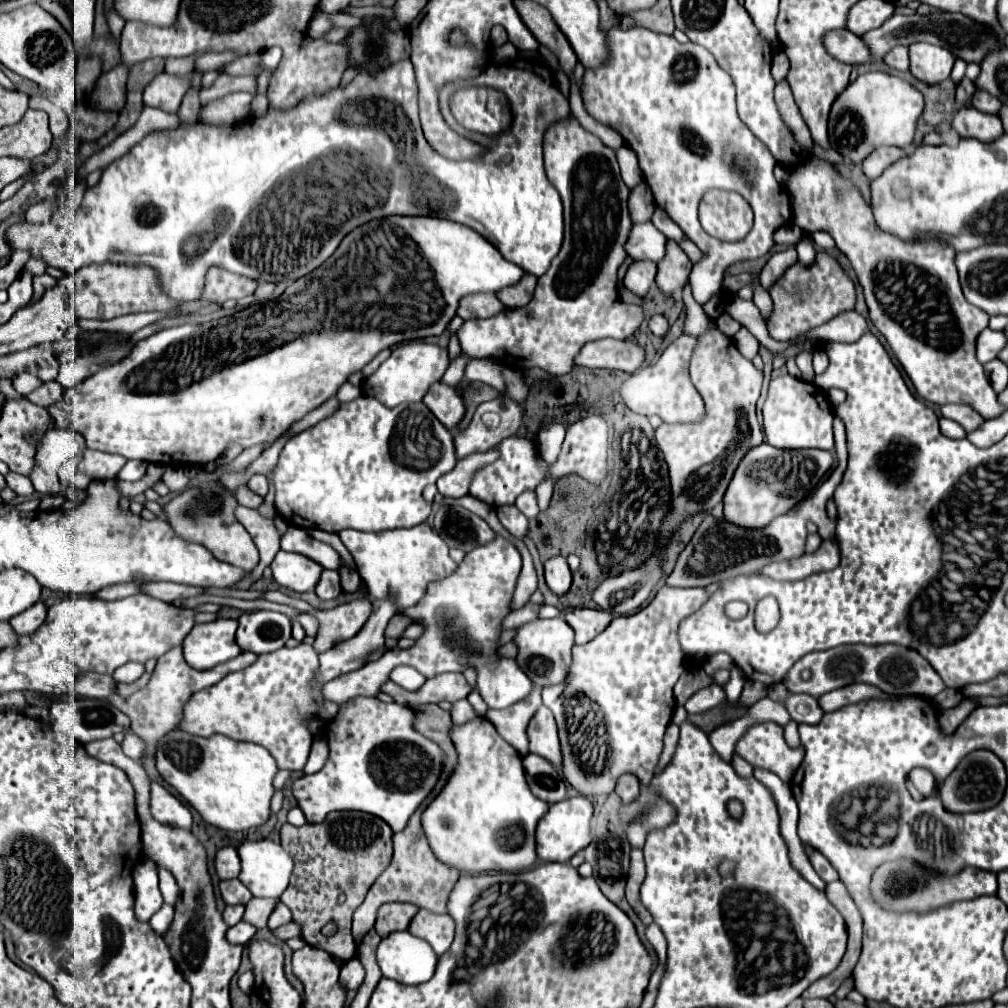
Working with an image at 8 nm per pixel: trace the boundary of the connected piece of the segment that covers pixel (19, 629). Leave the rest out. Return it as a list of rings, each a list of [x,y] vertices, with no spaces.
[[[37,602],[33,608],[21,612],[19,616],[13,616],[13,620],[9,620],[9,622],[11,622],[13,630],[19,636],[29,636],[29,634],[33,634],[41,626],[41,622],[45,620],[45,616],[47,616],[45,604],[43,602]]]

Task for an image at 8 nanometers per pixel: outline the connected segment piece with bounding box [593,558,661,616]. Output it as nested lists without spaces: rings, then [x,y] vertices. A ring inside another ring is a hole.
[[[655,558],[635,570],[625,570],[619,576],[607,578],[595,592],[593,600],[613,616],[633,614],[649,598],[661,578],[661,566]]]

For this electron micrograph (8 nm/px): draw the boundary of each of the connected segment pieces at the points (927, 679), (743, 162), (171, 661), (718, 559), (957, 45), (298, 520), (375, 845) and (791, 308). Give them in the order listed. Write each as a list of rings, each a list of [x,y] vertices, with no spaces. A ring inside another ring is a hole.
[[[857,644],[857,646],[837,646],[823,652],[811,652],[801,660],[797,660],[783,680],[783,684],[791,692],[805,692],[815,698],[819,698],[829,690],[849,686],[853,682],[873,684],[883,692],[895,694],[895,696],[913,694],[913,696],[925,696],[925,698],[933,698],[947,688],[941,676],[931,668],[931,664],[919,652],[897,644],[883,644],[883,646]]]
[[[613,28],[609,30],[607,46],[611,54],[609,64],[601,70],[585,70],[583,88],[581,88],[585,110],[595,120],[617,130],[627,142],[627,146],[637,152],[639,166],[655,196],[655,202],[667,210],[669,218],[703,252],[703,260],[699,260],[693,266],[689,276],[693,298],[703,306],[709,302],[713,294],[721,290],[723,272],[727,270],[727,266],[741,260],[755,260],[759,256],[769,254],[769,250],[775,246],[775,240],[773,240],[775,230],[791,220],[789,194],[785,188],[779,186],[779,182],[773,176],[775,158],[765,148],[765,144],[757,140],[755,134],[737,116],[735,86],[731,82],[731,76],[719,68],[715,58],[705,48],[693,42],[679,44],[673,36],[657,34],[647,28],[631,28],[631,30]],[[725,152],[733,156],[733,164],[725,164],[725,160],[721,160]],[[711,188],[739,192],[751,204],[755,212],[755,224],[745,240],[721,242],[711,238],[705,232],[699,232],[697,208],[699,208],[701,196]]]
[[[171,648],[169,652],[165,652],[165,656],[159,656],[157,666],[153,670],[151,680],[147,682],[147,686],[143,686],[141,690],[129,694],[129,696],[121,696],[119,694],[119,684],[115,682],[113,686],[113,696],[109,696],[109,704],[113,704],[115,708],[119,708],[121,712],[125,712],[131,718],[131,730],[135,734],[139,734],[145,742],[155,742],[159,738],[165,736],[165,732],[169,732],[171,728],[175,728],[175,724],[179,724],[181,720],[181,712],[183,712],[183,704],[189,700],[191,694],[217,684],[221,678],[225,678],[231,672],[243,670],[247,666],[251,666],[257,660],[257,656],[253,652],[241,652],[237,658],[227,660],[225,664],[219,664],[217,668],[211,670],[195,670],[191,668],[185,658],[183,658],[183,648]]]
[[[835,414],[835,420],[833,420],[833,428],[835,428],[837,468],[833,470],[829,480],[825,480],[815,490],[815,494],[811,494],[801,504],[797,504],[793,510],[789,510],[789,514],[777,516],[765,528],[755,528],[755,530],[741,528],[737,524],[729,524],[727,520],[717,520],[711,512],[707,512],[701,526],[697,528],[697,532],[689,540],[687,548],[679,554],[677,564],[675,564],[673,572],[667,576],[665,584],[667,586],[677,586],[677,588],[709,586],[713,582],[723,582],[723,580],[735,578],[739,574],[753,574],[753,572],[761,570],[763,566],[767,566],[771,562],[797,558],[805,552],[803,548],[805,548],[805,538],[807,538],[807,522],[815,522],[819,526],[819,534],[823,538],[831,538],[835,524],[827,518],[825,504],[833,496],[839,482],[843,480],[843,474],[845,474],[848,463],[848,449],[845,446],[845,424],[837,414]]]
[[[933,12],[927,16],[893,14],[881,28],[867,32],[863,38],[873,50],[873,54],[877,56],[877,60],[883,58],[893,46],[899,46],[899,44],[911,46],[913,42],[931,42],[931,44],[949,48],[949,52],[953,52],[957,58],[963,58],[965,62],[975,62],[975,64],[981,64],[981,60],[987,54],[1003,48],[1003,36],[997,32],[997,28],[981,22],[973,22],[969,20],[969,16],[959,12]]]
[[[359,396],[353,402],[341,404],[333,416],[293,436],[281,450],[277,466],[267,480],[275,486],[275,508],[279,516],[291,526],[319,528],[325,532],[345,528],[379,532],[411,528],[425,522],[431,514],[431,504],[423,500],[423,488],[437,482],[437,478],[453,470],[455,464],[453,434],[423,402],[387,408],[375,398]]]
[[[331,812],[319,824],[307,822],[303,826],[281,826],[281,846],[295,862],[291,882],[281,894],[281,902],[293,912],[293,920],[301,924],[301,936],[309,946],[321,948],[341,962],[355,958],[357,946],[351,936],[351,916],[365,900],[373,882],[391,862],[391,836],[393,832],[387,822],[367,812]],[[341,892],[347,894],[343,904],[339,904]],[[329,920],[335,920],[339,930],[327,938],[321,934],[321,928]]]
[[[819,252],[815,262],[811,266],[801,266],[799,262],[793,264],[769,290],[773,298],[773,314],[767,322],[769,334],[775,340],[791,340],[827,320],[831,320],[835,314],[853,308],[855,304],[855,288],[853,282],[847,278],[847,274],[841,270],[839,262],[827,256],[825,252]]]

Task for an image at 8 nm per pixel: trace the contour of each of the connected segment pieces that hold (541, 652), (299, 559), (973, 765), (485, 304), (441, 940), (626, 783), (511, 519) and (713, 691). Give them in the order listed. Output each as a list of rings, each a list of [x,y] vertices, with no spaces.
[[[535,618],[517,628],[513,638],[517,644],[517,664],[531,678],[535,686],[551,686],[565,680],[571,666],[571,648],[573,648],[573,628],[563,618]]]
[[[279,550],[275,560],[271,562],[273,578],[279,582],[279,586],[289,588],[293,592],[311,592],[317,586],[317,580],[321,578],[321,564],[315,560],[309,560],[307,556],[299,556],[293,552]]]
[[[975,750],[967,754],[959,766],[947,776],[947,780],[939,786],[939,798],[949,812],[979,812],[995,806],[1007,786],[1007,774],[1003,762],[989,750]]]
[[[475,294],[461,300],[457,314],[463,320],[471,320],[471,318],[493,318],[503,310],[505,306],[501,306],[501,300],[497,300],[495,294]]]
[[[419,910],[413,922],[409,924],[409,932],[417,938],[423,938],[431,944],[437,956],[443,956],[453,942],[455,922],[451,916],[439,916],[427,910]]]
[[[623,774],[623,776],[619,776],[619,780],[617,780],[617,788],[615,788],[615,792],[621,796],[621,800],[625,800],[625,802],[631,802],[631,800],[635,800],[635,796],[639,794],[639,782],[637,782],[637,776],[633,776],[633,774]]]
[[[503,506],[503,508],[499,508],[497,516],[499,516],[499,522],[507,528],[507,532],[511,536],[515,536],[517,540],[523,540],[527,536],[529,522],[527,522],[527,518],[515,506]]]
[[[711,684],[703,690],[697,690],[687,702],[685,702],[685,710],[689,714],[695,714],[695,712],[705,712],[705,710],[711,710],[719,704],[725,702],[725,692],[723,688],[717,688],[717,684]]]

